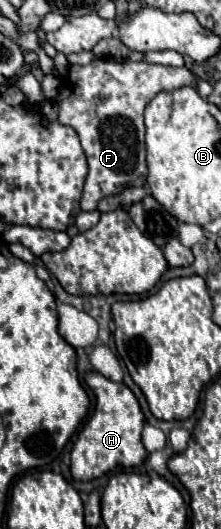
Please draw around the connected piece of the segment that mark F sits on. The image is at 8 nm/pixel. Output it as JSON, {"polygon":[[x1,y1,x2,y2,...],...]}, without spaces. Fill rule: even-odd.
{"polygon":[[94,59,88,65,68,67,54,103,58,105,58,123,78,133,88,159,88,177,80,199,82,211,94,211,102,197,120,195,126,187,142,187,146,183,144,109,160,91,186,85,196,89,196,77,186,67,116,59]]}

